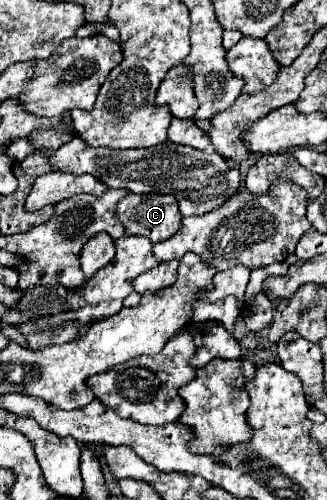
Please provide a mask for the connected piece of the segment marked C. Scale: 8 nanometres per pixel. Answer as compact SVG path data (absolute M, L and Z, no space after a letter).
M128 194L118 202L118 218L126 234L144 234L154 244L180 228L178 200L168 194Z

